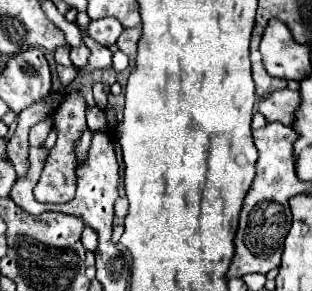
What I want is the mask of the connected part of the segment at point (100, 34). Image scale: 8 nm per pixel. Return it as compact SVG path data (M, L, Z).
M114 17L90 21L90 25L86 27L86 33L90 35L94 41L98 41L100 45L104 45L104 47L114 45L122 31L124 31L124 27L122 27L120 21L114 19Z

